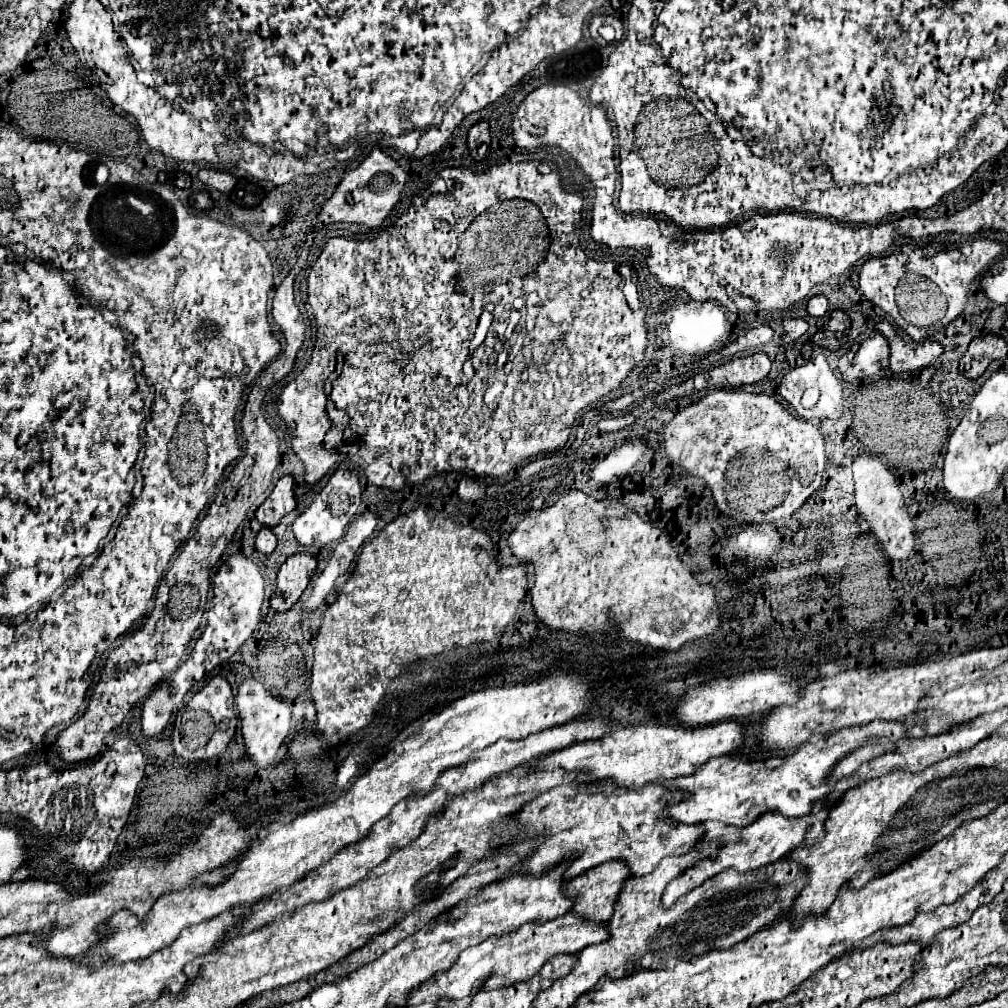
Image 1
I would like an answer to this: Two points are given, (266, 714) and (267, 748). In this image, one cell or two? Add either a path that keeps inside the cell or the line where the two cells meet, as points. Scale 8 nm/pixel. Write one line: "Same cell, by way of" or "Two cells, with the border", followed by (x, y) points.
Same cell, by way of (274, 731)

